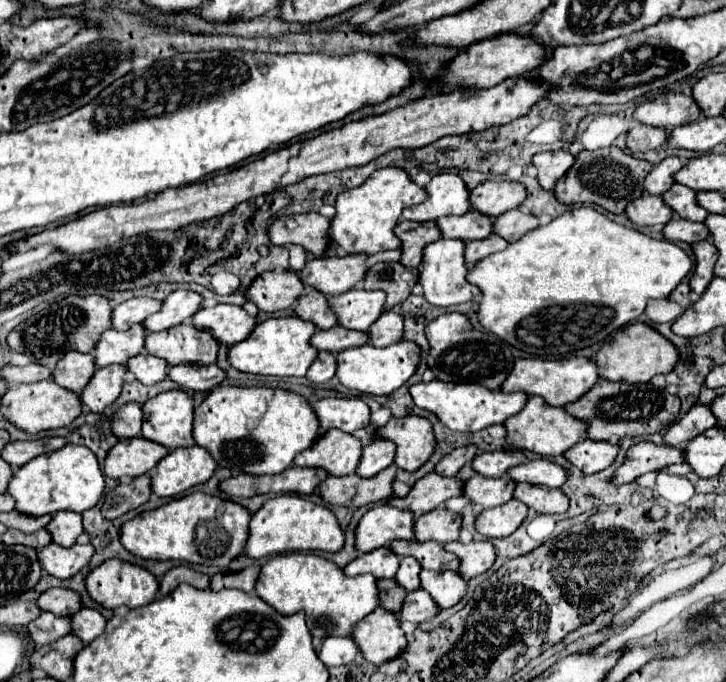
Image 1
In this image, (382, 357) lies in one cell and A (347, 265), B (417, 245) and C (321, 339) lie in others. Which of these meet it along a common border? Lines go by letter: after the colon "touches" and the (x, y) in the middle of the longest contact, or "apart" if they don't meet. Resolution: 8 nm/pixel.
A: apart
B: apart
C: touches (351, 348)

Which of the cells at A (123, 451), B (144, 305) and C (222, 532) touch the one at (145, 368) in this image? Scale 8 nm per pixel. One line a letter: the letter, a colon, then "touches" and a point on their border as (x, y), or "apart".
A: apart
B: apart
C: apart

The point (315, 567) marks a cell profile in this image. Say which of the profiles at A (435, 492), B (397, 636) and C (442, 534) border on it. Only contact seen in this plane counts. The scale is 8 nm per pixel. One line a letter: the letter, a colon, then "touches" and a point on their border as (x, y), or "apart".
A: apart
B: touches (362, 618)
C: apart

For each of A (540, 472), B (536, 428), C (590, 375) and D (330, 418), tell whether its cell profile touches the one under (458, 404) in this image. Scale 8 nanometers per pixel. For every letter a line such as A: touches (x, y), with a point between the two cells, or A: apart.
A: apart
B: touches (518, 411)
C: touches (513, 392)
D: apart

